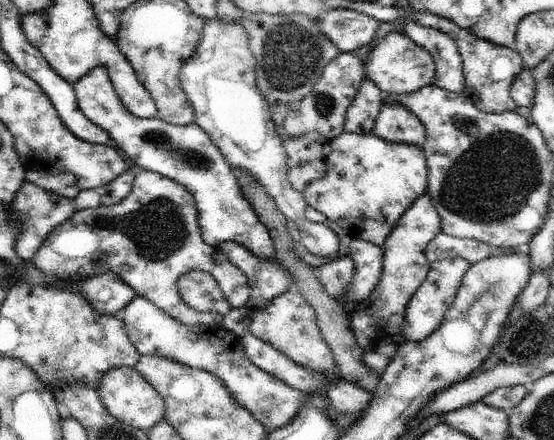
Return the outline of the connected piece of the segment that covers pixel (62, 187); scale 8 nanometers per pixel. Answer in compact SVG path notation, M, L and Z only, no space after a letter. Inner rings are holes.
M26 170L24 173L26 182L32 182L50 191L66 197L66 199L74 199L81 191L78 185L78 178L72 175L72 172L62 172L58 174L51 172L40 172L36 170Z

